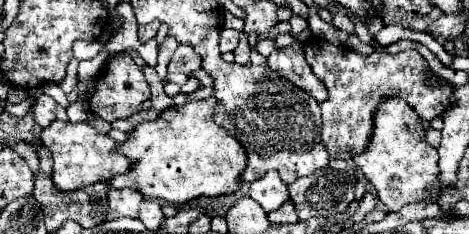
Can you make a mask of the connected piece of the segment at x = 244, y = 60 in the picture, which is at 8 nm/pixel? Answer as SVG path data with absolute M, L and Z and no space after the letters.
M242 32L240 34L240 42L238 42L238 46L236 46L236 50L234 50L234 59L238 64L248 64L250 62L250 46L248 46L248 40L246 40L246 34Z

